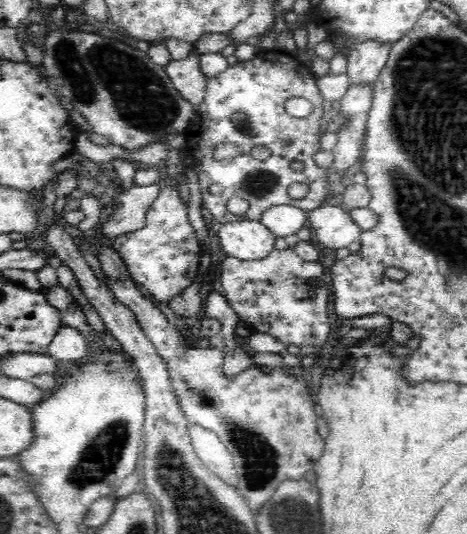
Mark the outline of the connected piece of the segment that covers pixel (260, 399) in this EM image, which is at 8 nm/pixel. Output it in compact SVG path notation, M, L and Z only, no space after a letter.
M110 242L96 243L95 255L100 261L104 273L102 281L114 294L118 301L134 312L148 341L154 344L158 355L168 363L169 383L173 395L177 397L181 411L191 425L213 431L234 458L237 471L237 489L241 496L248 502L252 514L257 515L258 510L272 497L280 483L286 480L299 480L312 472L316 461L325 451L325 439L318 434L316 426L316 413L314 405L316 400L306 391L306 382L294 379L293 375L286 375L282 368L272 369L266 365L252 365L249 369L233 376L223 373L224 350L216 347L194 347L190 341L178 333L174 324L156 308L154 301L148 296L140 294L140 286L131 276L120 254L112 247Z

